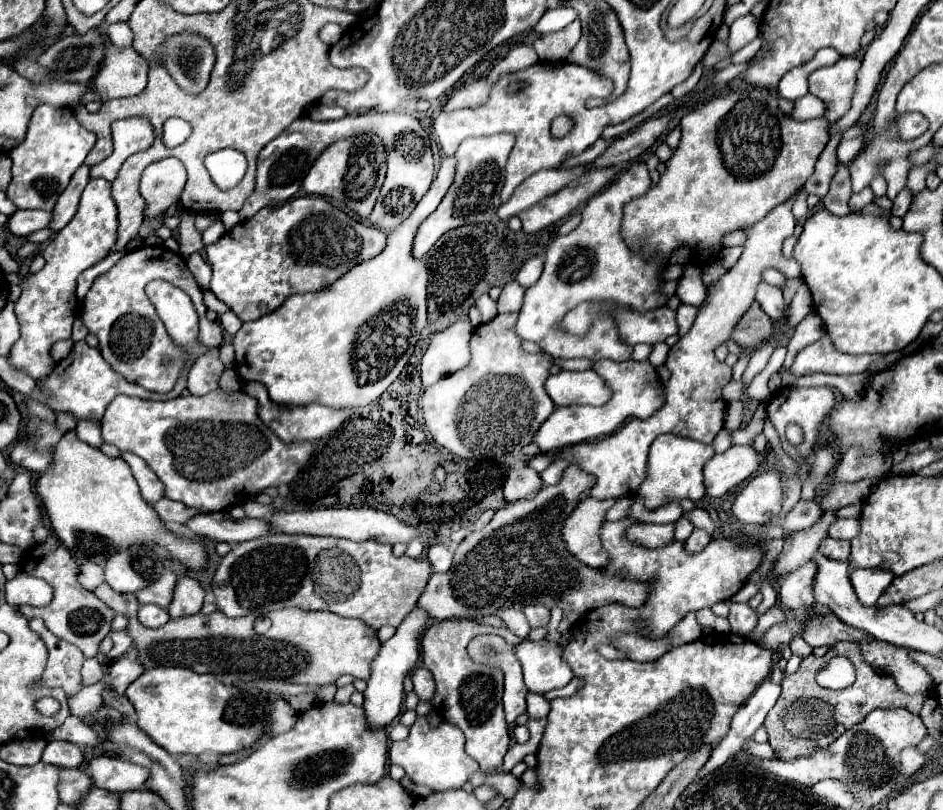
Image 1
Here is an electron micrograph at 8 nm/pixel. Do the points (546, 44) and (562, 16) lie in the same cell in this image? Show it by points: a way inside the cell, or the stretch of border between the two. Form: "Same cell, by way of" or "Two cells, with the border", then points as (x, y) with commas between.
Two cells, with the border (539, 35), (550, 32), (557, 32), (558, 30), (564, 29), (566, 26), (568, 26), (568, 24), (574, 22), (574, 20), (578, 19)

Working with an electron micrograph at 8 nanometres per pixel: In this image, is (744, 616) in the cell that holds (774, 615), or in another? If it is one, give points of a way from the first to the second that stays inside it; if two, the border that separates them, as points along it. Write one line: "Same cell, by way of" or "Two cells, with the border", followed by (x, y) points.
Two cells, with the border (748, 637), (755, 630), (759, 617)

